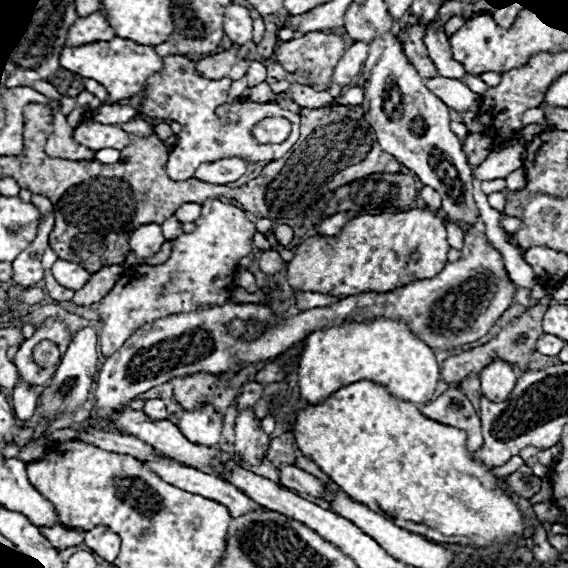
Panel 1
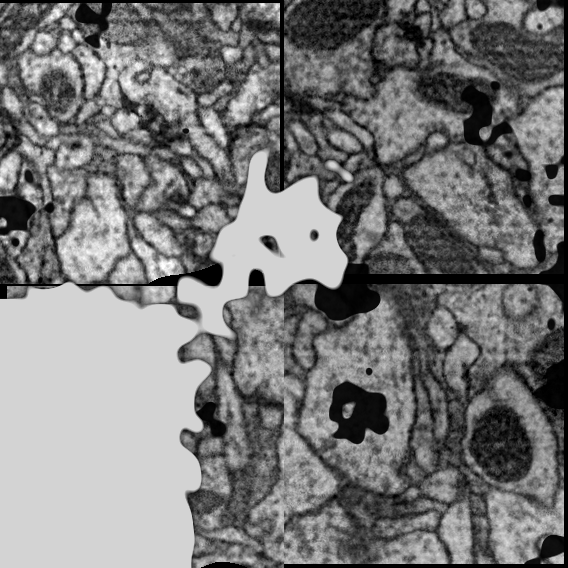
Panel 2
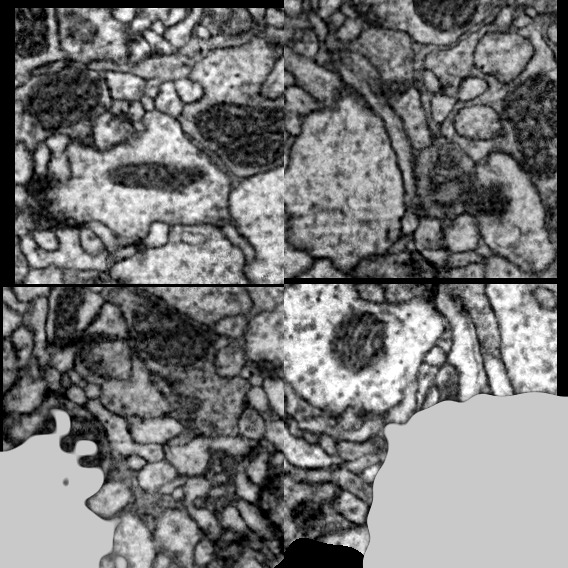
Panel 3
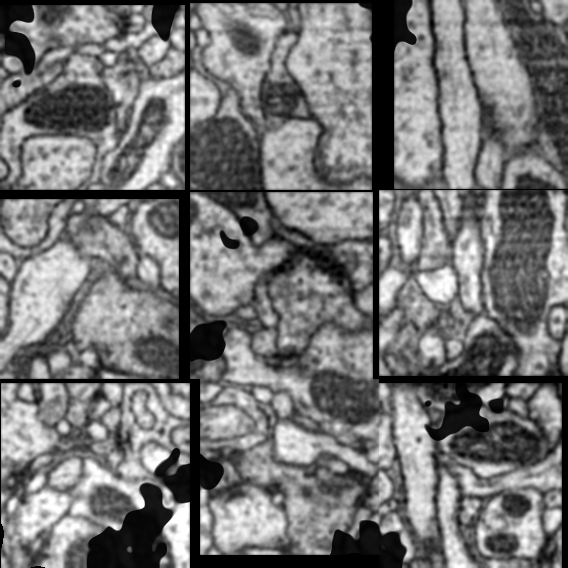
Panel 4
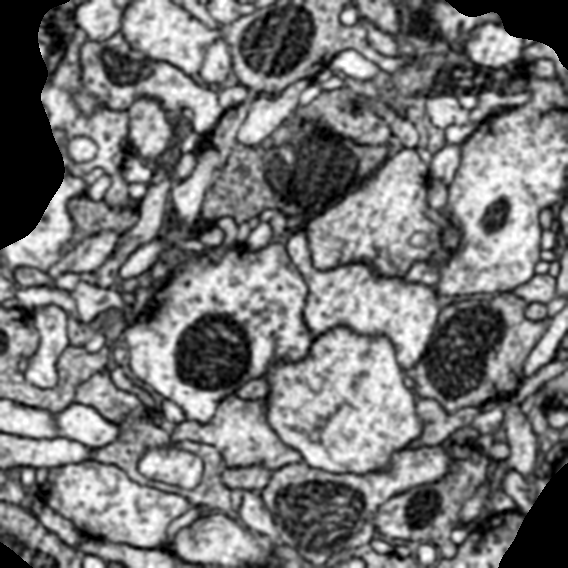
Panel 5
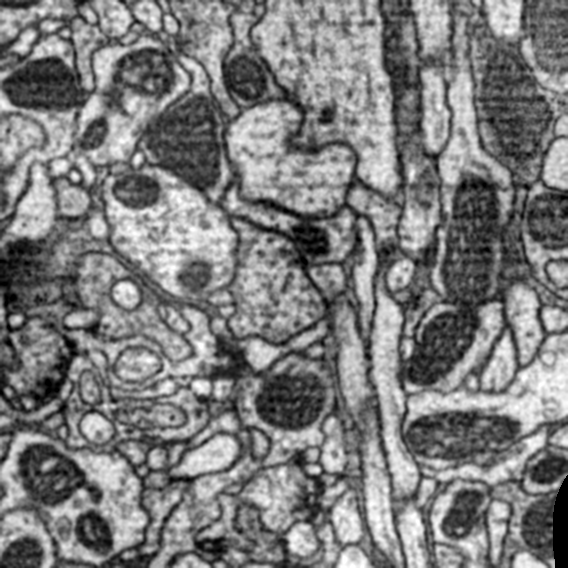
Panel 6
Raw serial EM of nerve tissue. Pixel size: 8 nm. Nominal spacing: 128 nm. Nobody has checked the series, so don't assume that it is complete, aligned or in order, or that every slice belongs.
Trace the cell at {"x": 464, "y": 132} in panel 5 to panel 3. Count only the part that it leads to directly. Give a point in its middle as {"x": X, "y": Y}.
{"x": 48, "y": 241}

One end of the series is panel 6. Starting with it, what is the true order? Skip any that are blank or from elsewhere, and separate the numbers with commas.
6, 4, 1, 2, 3, 5

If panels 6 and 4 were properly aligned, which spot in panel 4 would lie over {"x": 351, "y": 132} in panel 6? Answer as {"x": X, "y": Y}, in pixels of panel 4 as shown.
{"x": 410, "y": 144}

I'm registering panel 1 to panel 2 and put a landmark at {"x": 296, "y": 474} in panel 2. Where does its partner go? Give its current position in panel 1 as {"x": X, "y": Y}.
{"x": 339, "y": 347}

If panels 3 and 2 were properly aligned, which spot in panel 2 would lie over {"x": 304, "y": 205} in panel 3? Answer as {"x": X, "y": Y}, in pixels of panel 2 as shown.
{"x": 316, "y": 439}

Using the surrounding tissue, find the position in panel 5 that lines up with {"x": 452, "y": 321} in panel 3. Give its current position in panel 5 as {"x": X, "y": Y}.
{"x": 187, "y": 448}

